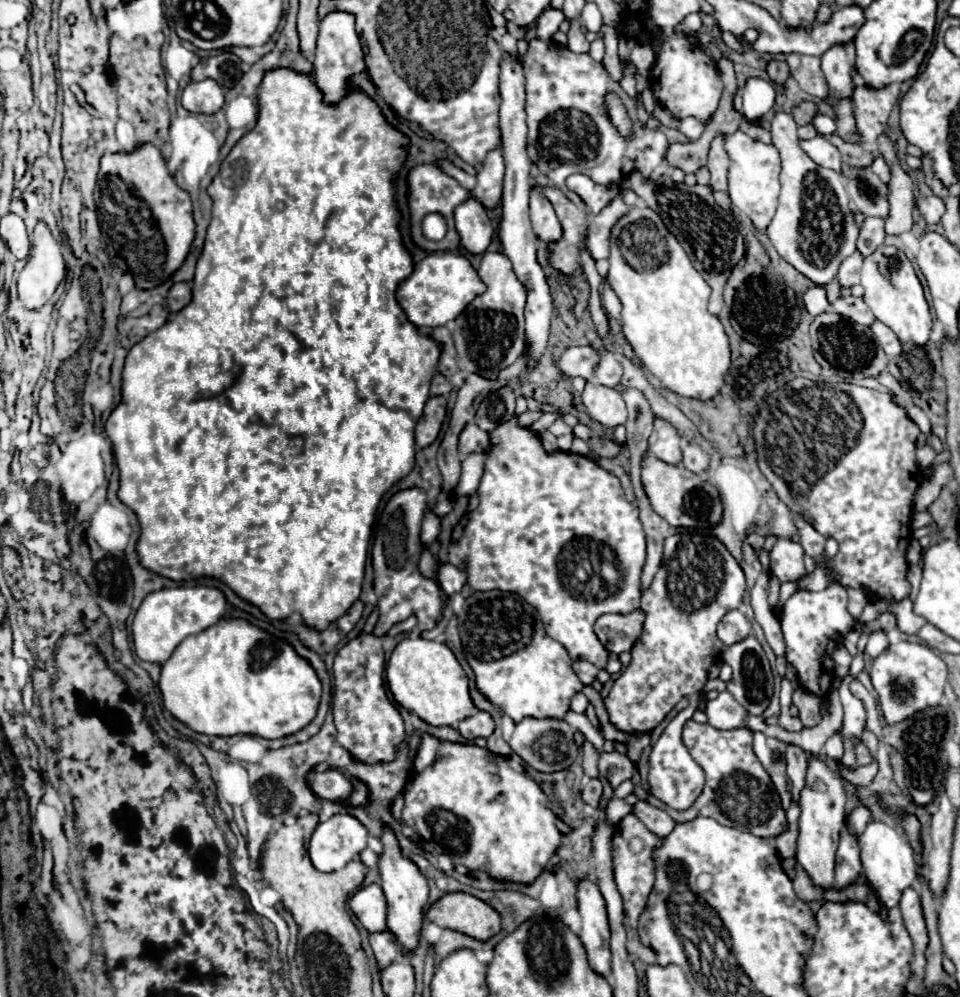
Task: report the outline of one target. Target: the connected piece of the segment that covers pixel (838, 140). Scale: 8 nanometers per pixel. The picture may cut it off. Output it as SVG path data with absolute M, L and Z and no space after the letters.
M833 134L833 136L829 138L829 142L839 150L841 160L843 160L845 166L865 168L865 166L871 166L873 160L875 160L875 156L873 156L871 152L867 152L861 144L857 144L857 142L847 142L847 140L843 140L843 138L837 136L837 134Z

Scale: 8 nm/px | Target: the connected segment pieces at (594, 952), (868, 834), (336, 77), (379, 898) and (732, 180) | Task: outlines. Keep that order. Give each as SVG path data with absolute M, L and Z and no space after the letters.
M593 880L577 882L577 902L579 914L583 918L581 942L587 950L587 960L591 968L609 978L611 974L611 950L609 950L609 920L605 910L605 900Z
M869 822L865 832L859 836L859 848L861 848L861 862L863 862L863 872L877 894L879 902L885 908L893 908L901 900L901 892L909 888L915 878L917 878L917 864L913 858L913 848L907 842L905 836L901 836L895 828L883 824L883 822Z
M331 12L325 20L321 20L313 70L313 80L323 94L325 104L337 104L349 92L349 82L365 70L361 40L353 28L353 16L347 12Z
M379 884L359 888L349 900L349 908L367 932L373 934L373 932L387 930L387 924L385 924L387 904L385 904L385 894Z
M735 132L725 136L725 150L731 160L727 194L731 202L751 220L751 224L757 230L765 230L777 210L779 172L781 172L781 160L777 156L777 148L773 148L773 144L753 140L745 132Z

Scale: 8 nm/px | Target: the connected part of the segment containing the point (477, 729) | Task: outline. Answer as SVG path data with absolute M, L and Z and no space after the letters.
M475 712L473 716L469 716L469 718L465 718L465 720L461 720L459 724L457 724L457 730L461 732L461 736L463 738L467 738L467 740L473 740L473 738L479 738L479 736L491 736L491 732L495 730L495 724L493 724L493 720L491 720L491 716L487 714L487 712Z

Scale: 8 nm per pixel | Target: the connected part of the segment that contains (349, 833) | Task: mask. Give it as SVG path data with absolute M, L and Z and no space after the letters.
M335 814L333 818L329 818L327 822L321 822L311 840L309 840L309 858L313 862L313 866L321 872L337 872L341 870L345 864L349 864L351 860L355 860L359 856L359 852L367 846L367 830L365 826L353 818L351 814Z

